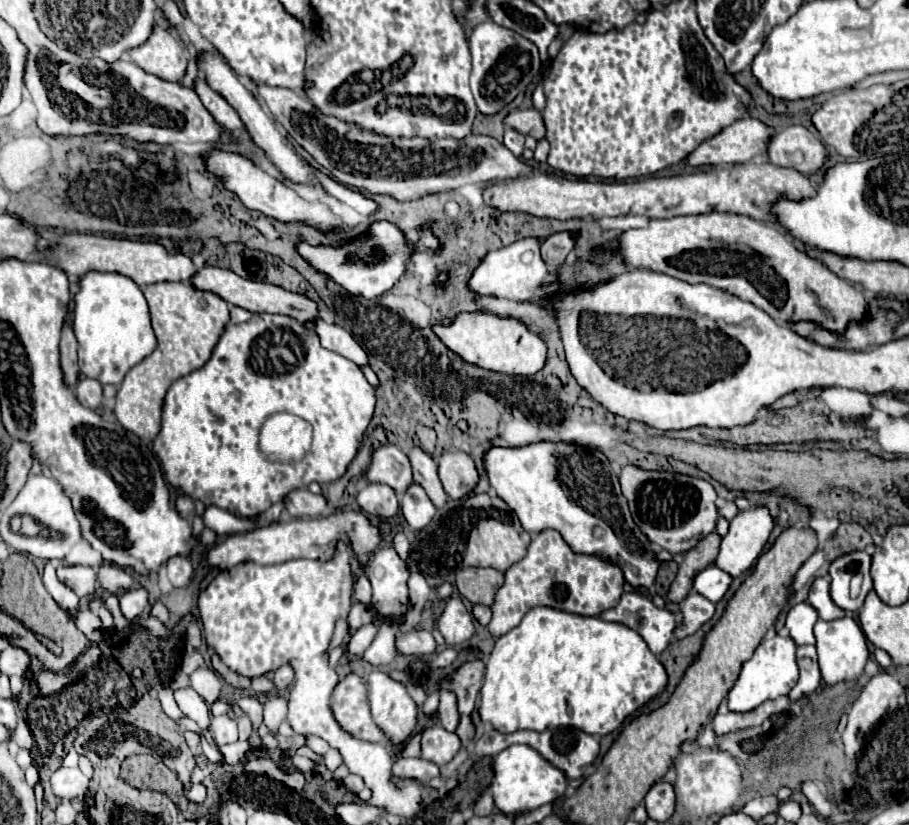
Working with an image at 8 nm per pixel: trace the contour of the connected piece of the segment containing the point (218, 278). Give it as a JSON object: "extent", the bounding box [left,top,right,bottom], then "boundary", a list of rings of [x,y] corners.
{"extent":[192,268,318,322],"boundary":[[[202,268],[194,278],[192,284],[200,290],[208,290],[218,294],[220,298],[224,298],[226,302],[234,304],[234,306],[242,306],[250,312],[270,312],[270,314],[286,314],[296,318],[298,322],[314,322],[318,320],[318,304],[314,300],[310,300],[306,294],[298,294],[298,292],[290,292],[284,290],[282,286],[276,284],[268,284],[268,282],[256,282],[256,280],[248,280],[242,278],[238,274],[234,274],[232,270],[220,270],[220,268]]]}

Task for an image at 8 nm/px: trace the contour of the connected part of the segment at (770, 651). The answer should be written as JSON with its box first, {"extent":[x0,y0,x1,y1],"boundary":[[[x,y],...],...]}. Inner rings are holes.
{"extent":[728,634,798,712],"boundary":[[[776,634],[774,638],[764,640],[756,648],[754,656],[748,662],[744,662],[742,672],[728,694],[728,708],[734,712],[748,712],[766,700],[774,700],[782,694],[788,694],[796,682],[798,682],[796,642],[790,636],[782,638]]]}

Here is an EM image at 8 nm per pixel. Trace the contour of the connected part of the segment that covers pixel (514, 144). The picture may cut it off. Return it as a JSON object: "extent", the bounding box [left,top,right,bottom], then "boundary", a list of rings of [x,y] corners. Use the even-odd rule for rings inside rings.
{"extent":[504,128,524,156],"boundary":[[[506,128],[504,132],[504,146],[514,154],[514,156],[522,156],[522,150],[524,150],[524,136],[512,128]]]}

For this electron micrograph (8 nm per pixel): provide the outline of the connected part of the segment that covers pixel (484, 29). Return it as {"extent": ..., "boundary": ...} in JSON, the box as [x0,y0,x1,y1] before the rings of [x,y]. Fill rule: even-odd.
{"extent":[470,20,542,114],"boundary":[[[490,20],[474,28],[470,36],[470,54],[472,54],[470,88],[482,114],[498,112],[504,104],[508,104],[520,92],[524,92],[536,80],[542,64],[536,44],[526,40],[524,36],[518,36],[518,32],[502,28]]]}

